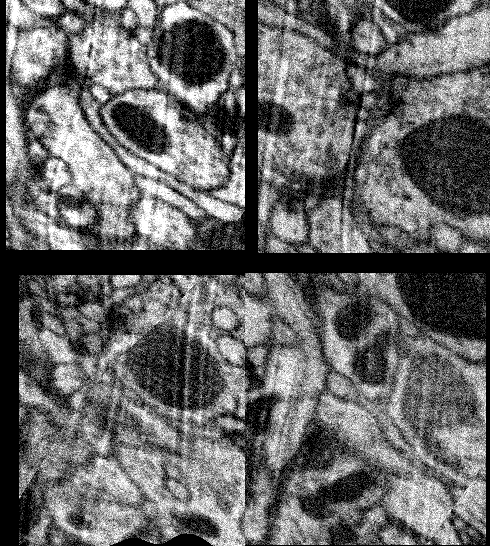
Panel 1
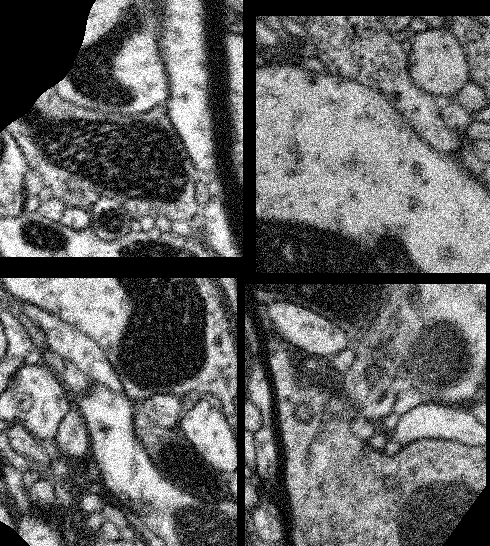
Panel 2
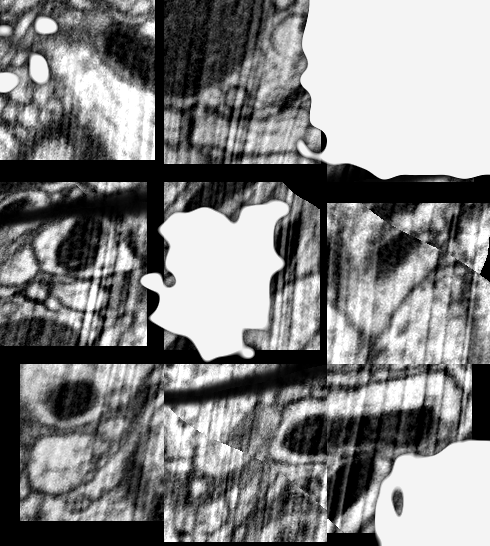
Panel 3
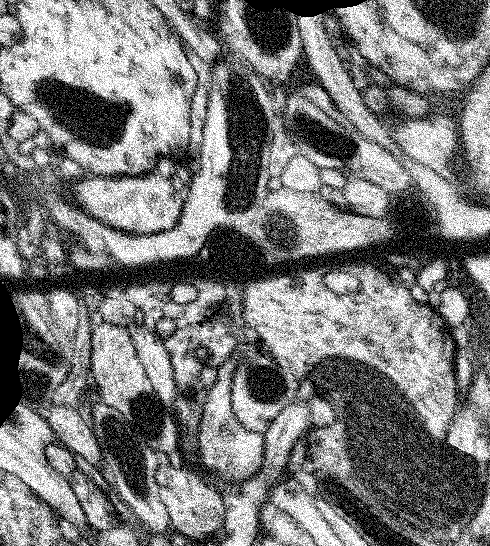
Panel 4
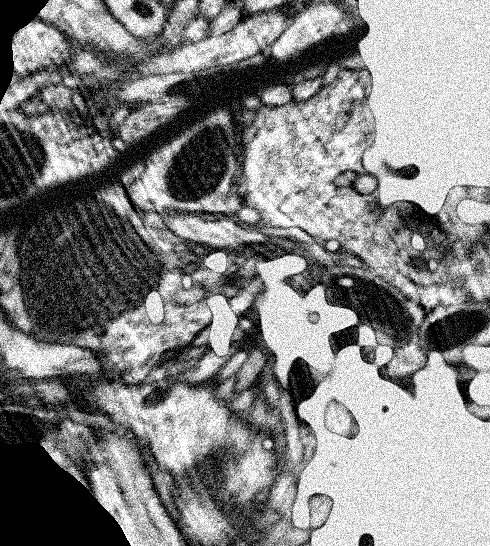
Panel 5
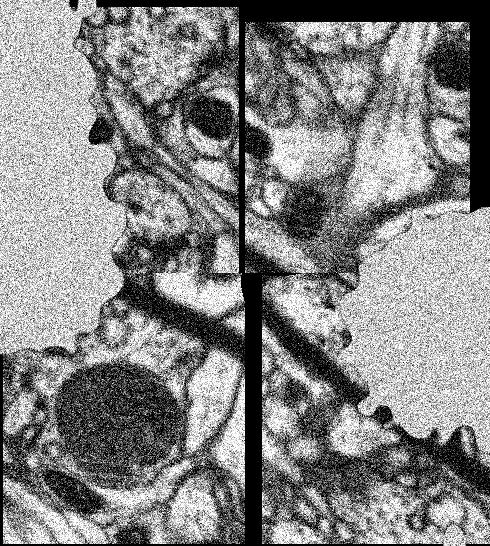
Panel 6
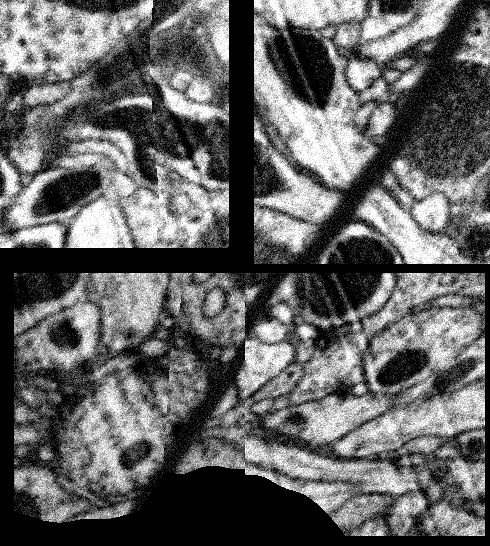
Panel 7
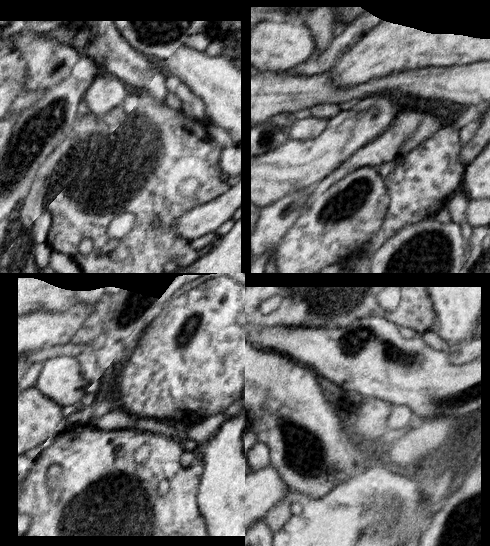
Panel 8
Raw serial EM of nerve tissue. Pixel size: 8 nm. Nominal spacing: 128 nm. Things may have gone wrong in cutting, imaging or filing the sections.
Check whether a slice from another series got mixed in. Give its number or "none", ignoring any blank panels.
2

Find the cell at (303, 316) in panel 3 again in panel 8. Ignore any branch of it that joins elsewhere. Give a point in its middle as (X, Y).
(27, 419)

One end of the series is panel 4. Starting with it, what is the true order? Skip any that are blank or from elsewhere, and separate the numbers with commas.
4, 6, 3, 5, 7, 8, 1

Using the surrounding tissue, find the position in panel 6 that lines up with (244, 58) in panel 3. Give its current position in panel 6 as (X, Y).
(142, 365)

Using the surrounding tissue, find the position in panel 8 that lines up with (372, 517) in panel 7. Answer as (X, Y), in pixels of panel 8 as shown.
(343, 40)

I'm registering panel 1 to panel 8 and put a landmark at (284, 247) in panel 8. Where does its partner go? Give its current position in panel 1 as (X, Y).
(190, 181)

